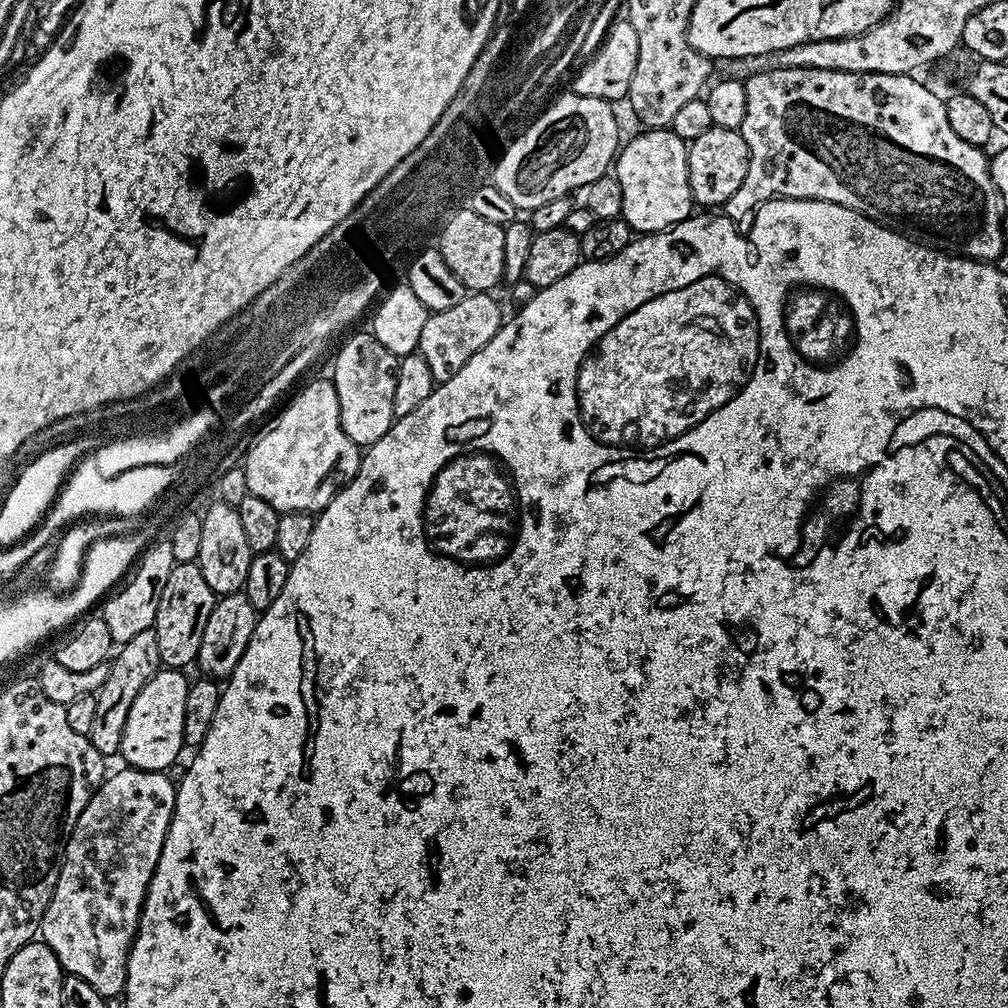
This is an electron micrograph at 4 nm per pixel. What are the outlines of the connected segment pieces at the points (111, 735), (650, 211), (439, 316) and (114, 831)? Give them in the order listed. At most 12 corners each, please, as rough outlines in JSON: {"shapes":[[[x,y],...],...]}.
{"shapes":[[[155,627],[119,645],[88,741],[119,753],[134,698],[161,668]],[[668,128],[619,149],[620,216],[665,232],[694,212],[688,144]],[[466,294],[422,326],[419,354],[438,382],[454,378],[506,313]],[[167,771],[97,788],[39,931],[65,973],[124,991],[176,805]]]}

